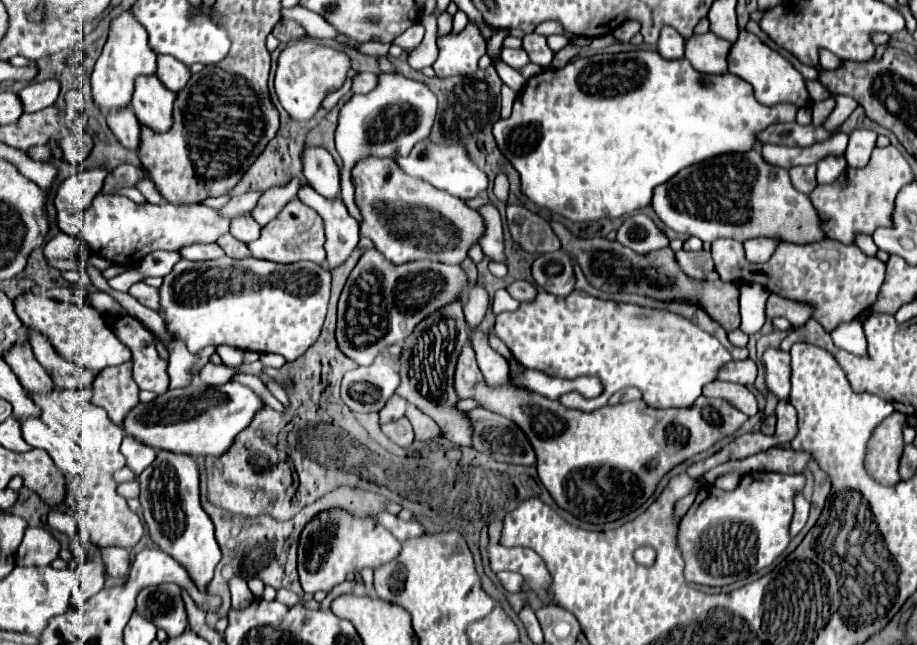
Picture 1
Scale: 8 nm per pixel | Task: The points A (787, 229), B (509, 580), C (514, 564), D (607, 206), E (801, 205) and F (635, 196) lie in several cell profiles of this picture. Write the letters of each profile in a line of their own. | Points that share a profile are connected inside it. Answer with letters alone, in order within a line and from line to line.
A E
B
C
D F

